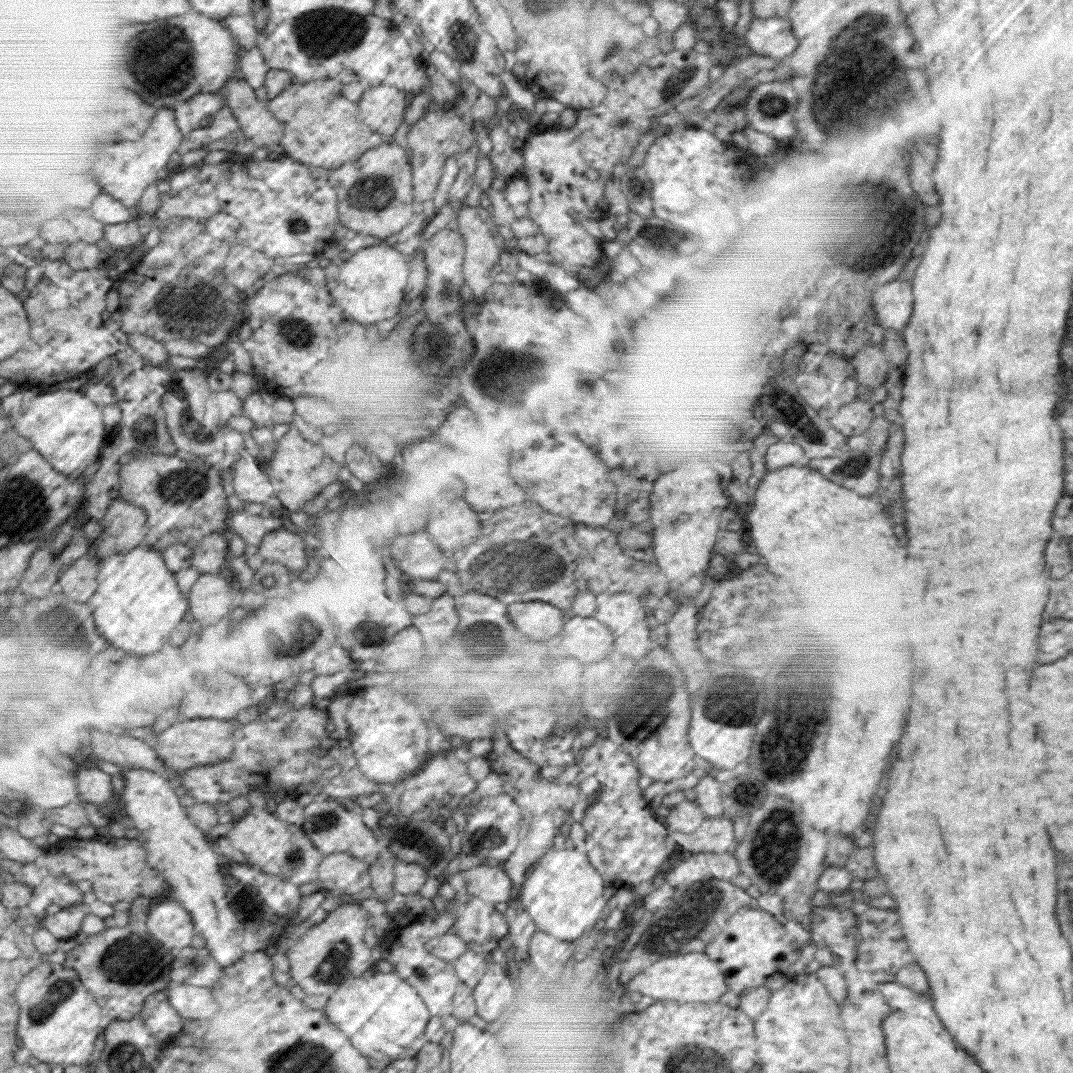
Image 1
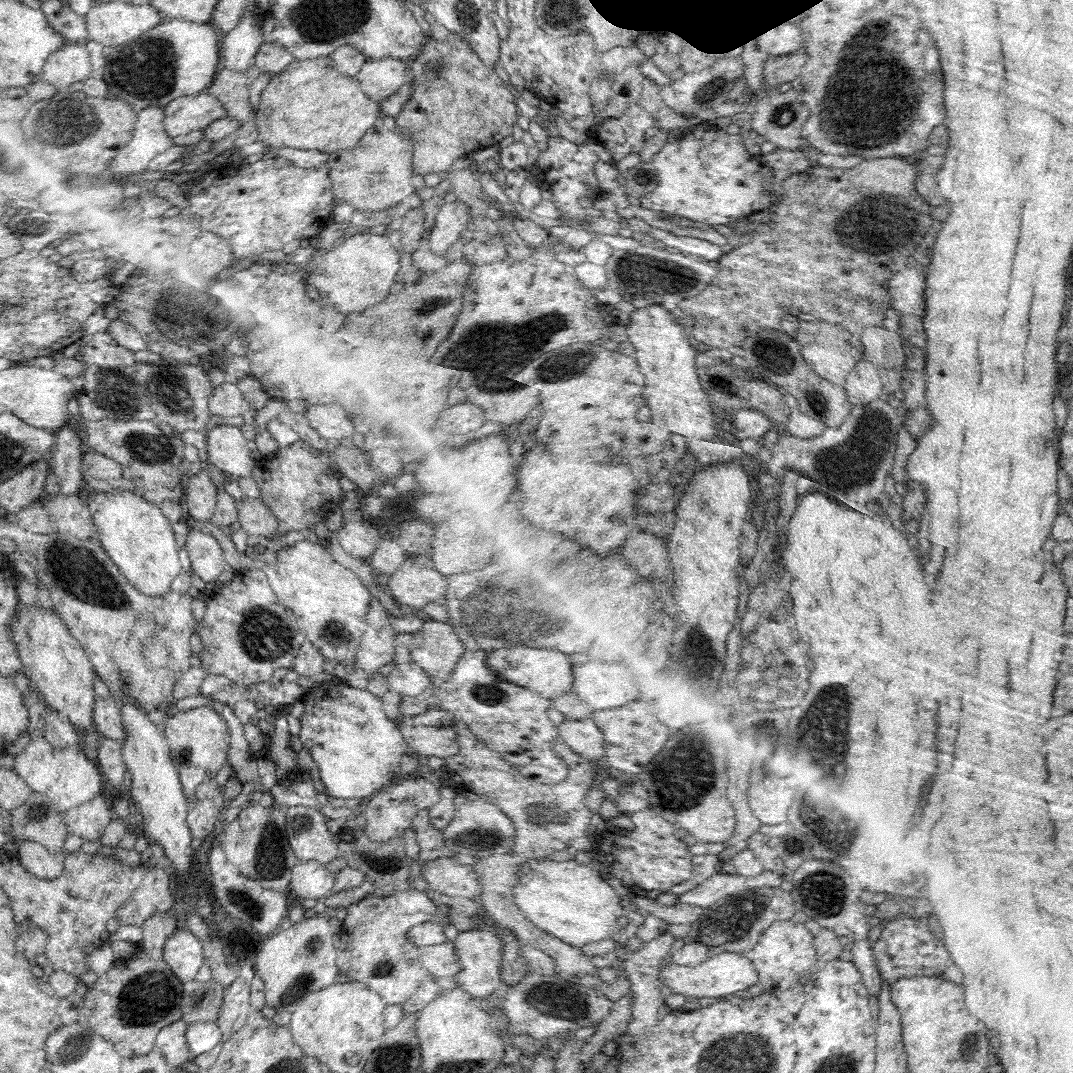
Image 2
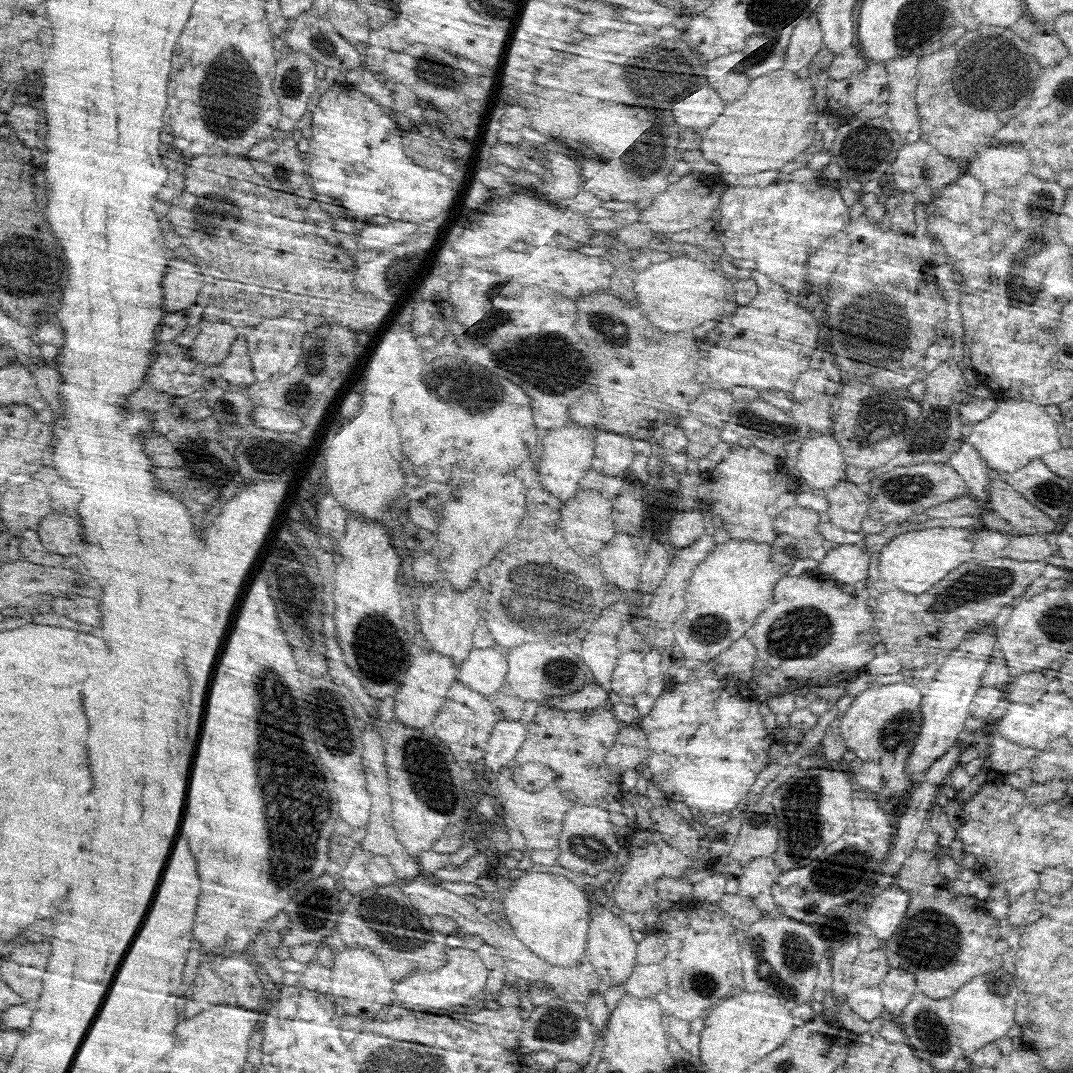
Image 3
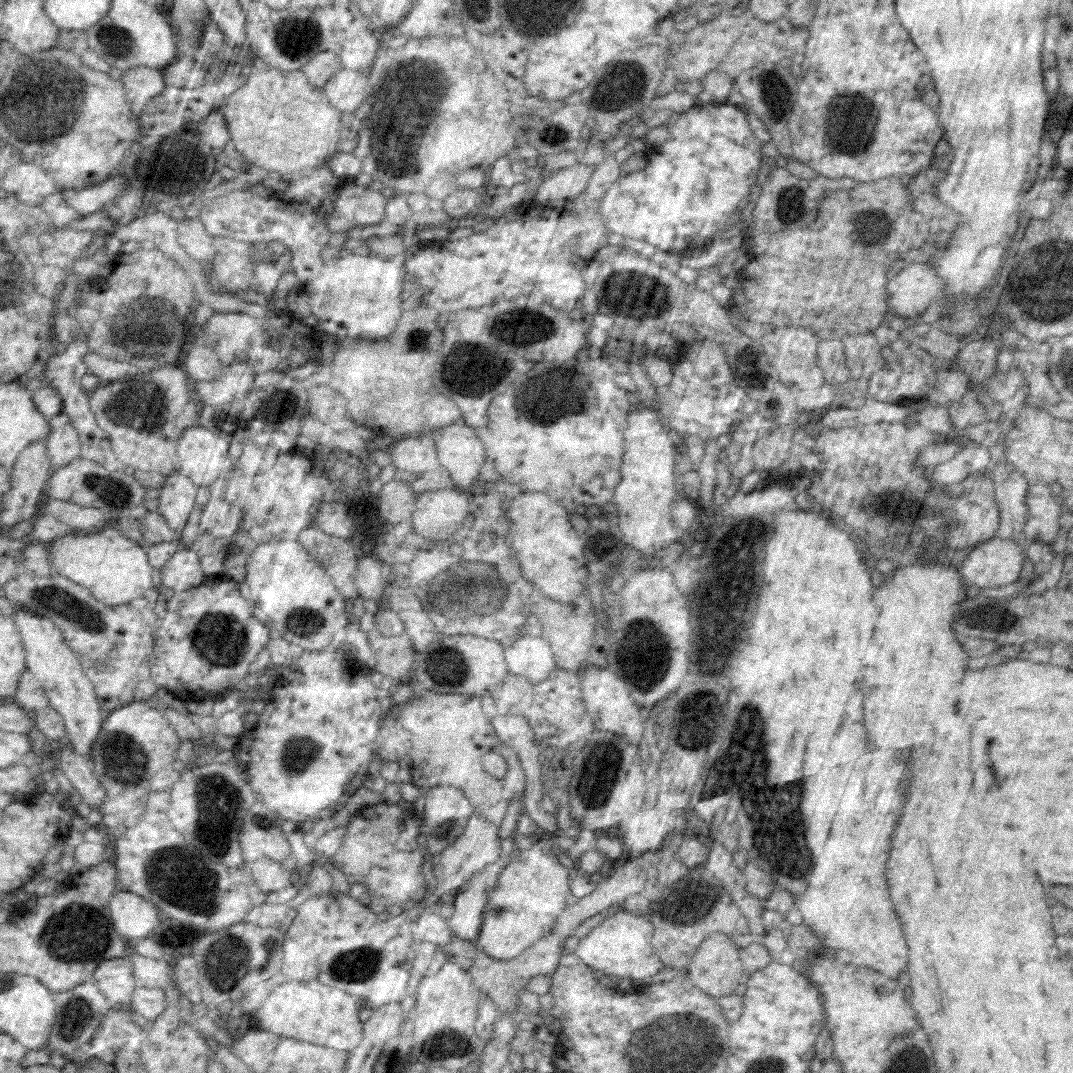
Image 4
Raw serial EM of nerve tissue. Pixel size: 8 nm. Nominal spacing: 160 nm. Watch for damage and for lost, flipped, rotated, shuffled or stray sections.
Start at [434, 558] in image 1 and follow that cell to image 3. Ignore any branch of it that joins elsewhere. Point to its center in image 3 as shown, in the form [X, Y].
[621, 557]

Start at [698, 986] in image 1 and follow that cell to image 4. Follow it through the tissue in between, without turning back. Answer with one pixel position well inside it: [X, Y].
[623, 947]

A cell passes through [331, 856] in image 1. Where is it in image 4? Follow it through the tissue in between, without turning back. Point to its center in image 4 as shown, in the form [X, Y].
[270, 874]

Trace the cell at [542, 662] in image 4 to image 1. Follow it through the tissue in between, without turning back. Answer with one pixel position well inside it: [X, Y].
[585, 639]

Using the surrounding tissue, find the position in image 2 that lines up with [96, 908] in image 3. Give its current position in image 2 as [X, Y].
[1030, 870]

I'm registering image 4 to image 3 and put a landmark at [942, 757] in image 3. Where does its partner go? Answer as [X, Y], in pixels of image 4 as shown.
[93, 785]

